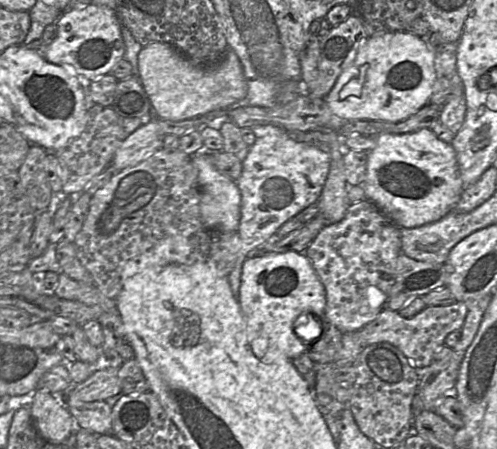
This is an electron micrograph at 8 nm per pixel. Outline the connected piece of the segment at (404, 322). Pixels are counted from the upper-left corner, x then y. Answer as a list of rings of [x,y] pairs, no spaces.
[[[455,302],[448,306],[426,306],[412,318],[403,318],[397,311],[384,309],[376,319],[360,330],[360,343],[363,347],[389,343],[398,348],[416,369],[423,369],[434,361],[434,354],[445,345],[446,337],[462,329],[467,313],[465,302]]]

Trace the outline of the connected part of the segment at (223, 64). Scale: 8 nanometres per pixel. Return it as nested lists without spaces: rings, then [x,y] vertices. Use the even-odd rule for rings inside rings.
[[[153,42],[138,55],[138,79],[159,119],[182,121],[225,109],[247,96],[248,86],[237,54],[228,49],[214,67],[200,67],[190,62],[168,43]]]

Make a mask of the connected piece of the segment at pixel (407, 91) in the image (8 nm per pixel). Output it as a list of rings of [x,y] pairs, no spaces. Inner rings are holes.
[[[406,31],[387,32],[368,36],[362,42],[355,59],[341,73],[324,99],[329,109],[343,119],[400,122],[429,103],[436,80],[435,50],[425,39]]]

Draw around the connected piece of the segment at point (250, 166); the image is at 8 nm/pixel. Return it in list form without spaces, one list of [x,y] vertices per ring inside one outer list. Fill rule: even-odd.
[[[257,125],[251,129],[256,141],[243,160],[243,171],[236,181],[241,192],[238,229],[241,248],[231,271],[236,275],[252,251],[268,241],[295,215],[317,203],[330,170],[330,156],[326,152],[293,140],[285,129],[275,125]]]

